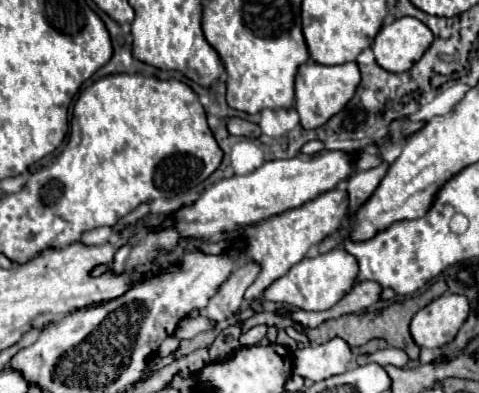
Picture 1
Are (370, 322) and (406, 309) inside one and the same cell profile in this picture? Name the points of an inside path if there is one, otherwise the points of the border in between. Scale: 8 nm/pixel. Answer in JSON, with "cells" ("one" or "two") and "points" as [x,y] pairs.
{"cells":"one","points":[[388,325]]}

